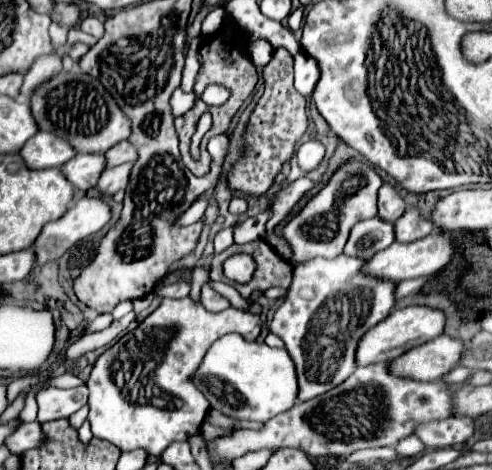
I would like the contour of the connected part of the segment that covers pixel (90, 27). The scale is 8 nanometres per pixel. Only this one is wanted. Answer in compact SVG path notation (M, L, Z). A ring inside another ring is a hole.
M89 16L89 18L85 18L85 20L81 20L81 24L79 24L79 28L83 30L83 32L87 32L87 34L91 34L91 36L95 36L95 38L99 38L99 36L103 36L103 32L105 32L105 24L99 20L99 18L93 18L93 16Z

